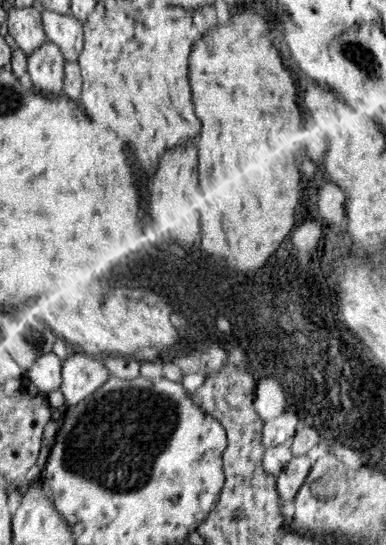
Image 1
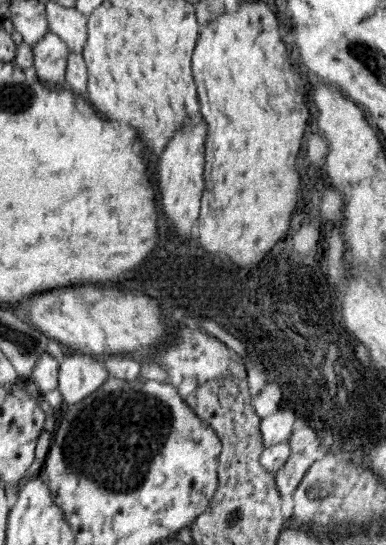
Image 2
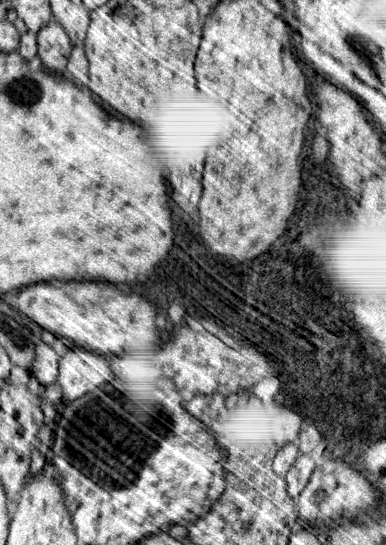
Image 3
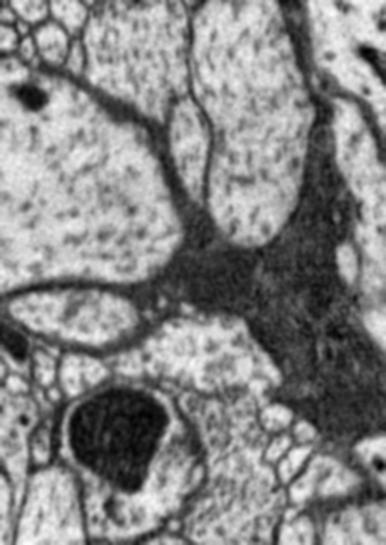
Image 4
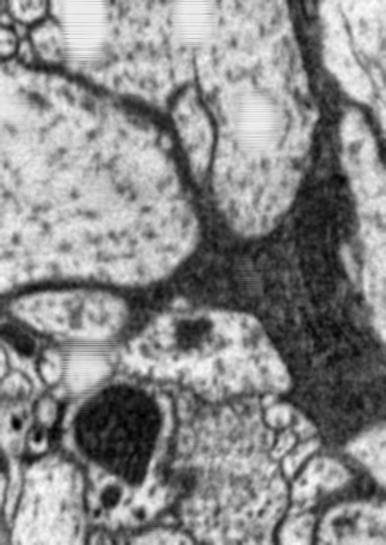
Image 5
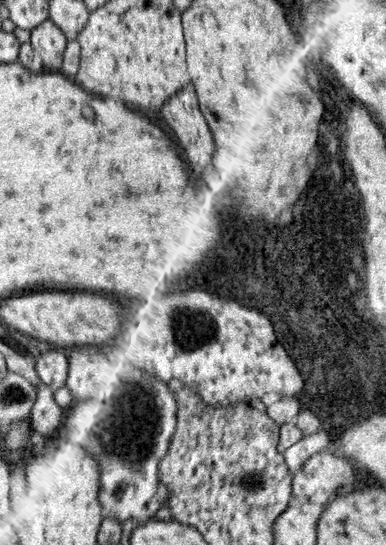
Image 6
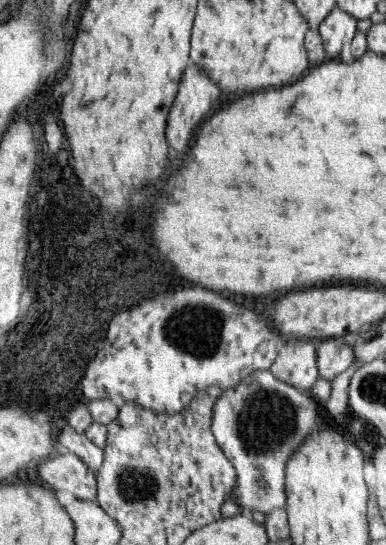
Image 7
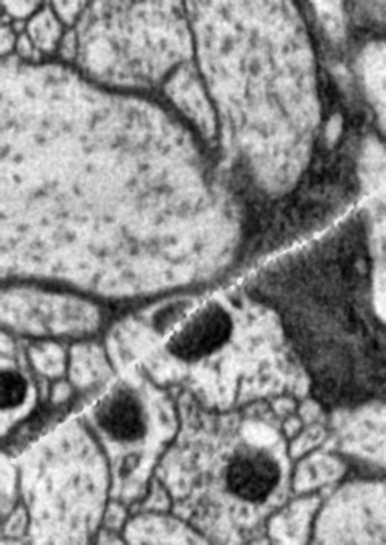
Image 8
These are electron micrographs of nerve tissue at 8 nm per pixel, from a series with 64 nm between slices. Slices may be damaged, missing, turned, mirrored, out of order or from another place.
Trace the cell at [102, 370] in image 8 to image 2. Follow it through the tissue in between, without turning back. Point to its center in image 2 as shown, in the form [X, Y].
[80, 375]

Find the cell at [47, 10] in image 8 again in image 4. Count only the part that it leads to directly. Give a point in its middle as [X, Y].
[53, 42]

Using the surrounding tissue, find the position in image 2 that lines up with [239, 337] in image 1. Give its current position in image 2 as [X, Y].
[235, 340]

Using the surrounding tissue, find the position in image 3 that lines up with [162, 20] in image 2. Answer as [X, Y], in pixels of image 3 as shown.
[164, 24]

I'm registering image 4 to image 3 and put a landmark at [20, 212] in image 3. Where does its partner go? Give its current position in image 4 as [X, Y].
[22, 215]

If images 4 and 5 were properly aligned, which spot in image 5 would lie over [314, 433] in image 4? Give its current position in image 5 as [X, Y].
[315, 433]

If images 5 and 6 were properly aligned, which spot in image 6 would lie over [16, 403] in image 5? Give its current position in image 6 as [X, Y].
[17, 409]

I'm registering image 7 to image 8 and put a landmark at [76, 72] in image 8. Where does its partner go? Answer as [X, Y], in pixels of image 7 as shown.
[305, 69]

